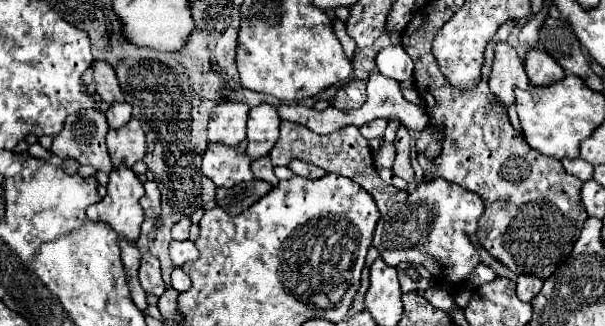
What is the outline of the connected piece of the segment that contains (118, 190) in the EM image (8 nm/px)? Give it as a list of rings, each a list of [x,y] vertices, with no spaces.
[[[121,165],[109,173],[107,191],[107,197],[101,203],[87,208],[87,217],[107,223],[119,239],[135,243],[141,235],[141,223],[145,219],[143,207],[139,205],[139,199],[143,197],[141,181],[131,169]]]

